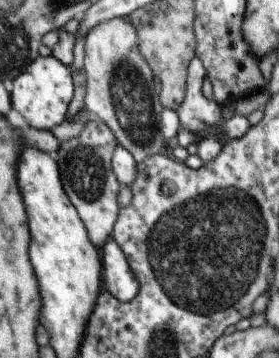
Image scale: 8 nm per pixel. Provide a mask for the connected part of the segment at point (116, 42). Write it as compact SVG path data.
M114 18L92 26L92 29L86 33L84 69L86 69L87 76L85 105L88 113L102 119L108 125L118 144L133 155L137 163L146 161L151 155L162 154L161 150L166 146L166 141L160 131L163 107L159 103L159 94L154 87L152 69L138 51L138 36L132 23L128 23L128 20L124 18Z

